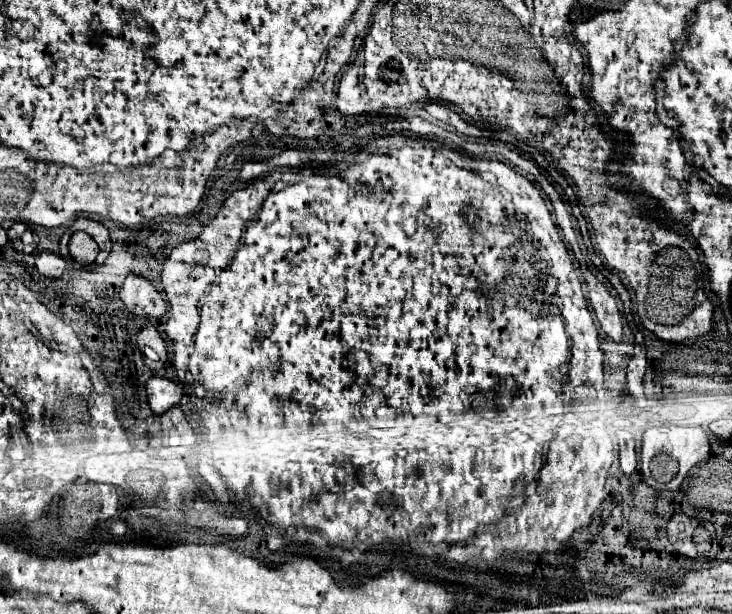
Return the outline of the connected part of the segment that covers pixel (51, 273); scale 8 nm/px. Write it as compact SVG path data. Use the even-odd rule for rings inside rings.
M44 251L36 255L36 269L46 277L60 277L66 269L66 261L60 255Z

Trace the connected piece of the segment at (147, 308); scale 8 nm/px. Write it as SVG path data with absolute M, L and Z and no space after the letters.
M128 275L122 289L120 299L126 305L126 309L134 315L146 315L146 317L162 317L166 313L166 303L162 295L152 287L152 283L140 275Z

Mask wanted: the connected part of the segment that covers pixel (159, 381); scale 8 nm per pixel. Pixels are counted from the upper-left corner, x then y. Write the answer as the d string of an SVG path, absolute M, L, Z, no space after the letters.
M152 377L146 383L148 405L156 415L162 415L182 399L182 387L166 377Z

